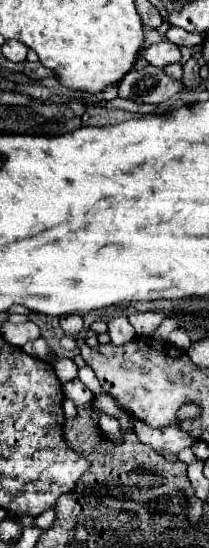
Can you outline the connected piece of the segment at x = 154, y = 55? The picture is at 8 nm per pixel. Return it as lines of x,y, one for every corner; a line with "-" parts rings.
161,41
161,43
149,45
147,49
143,49
143,57
145,57
151,65
155,65
155,67
159,67
159,69
163,69
163,67
169,65
169,63
179,63
179,61
181,61
179,47
173,45
173,43
169,43
169,41

